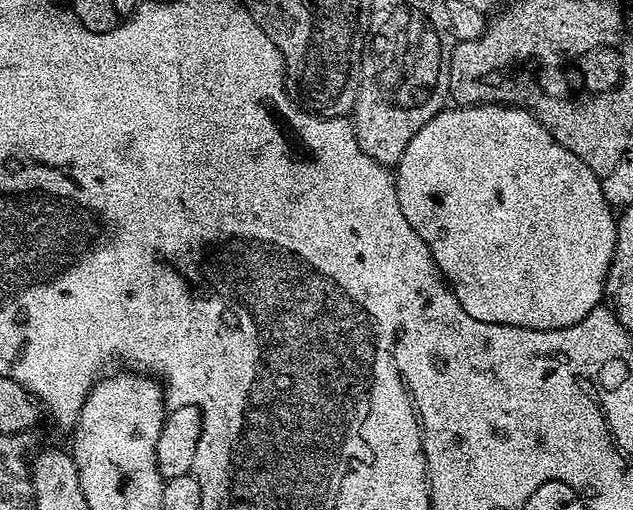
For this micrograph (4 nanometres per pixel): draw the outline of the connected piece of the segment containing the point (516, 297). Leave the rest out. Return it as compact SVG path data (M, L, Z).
M477 104L475 106L451 105L437 112L436 115L405 145L405 153L401 161L394 168L397 201L401 201L401 213L405 213L405 221L413 225L417 237L427 243L431 250L433 261L439 267L439 272L447 280L457 301L469 317L486 323L500 323L524 327L534 331L552 331L565 329L569 325L577 325L585 316L604 302L607 289L607 270L613 261L615 252L615 229L617 215L613 207L607 203L605 193L602 192L600 176L594 175L565 145L555 140L543 124L525 108L503 106L501 104Z

